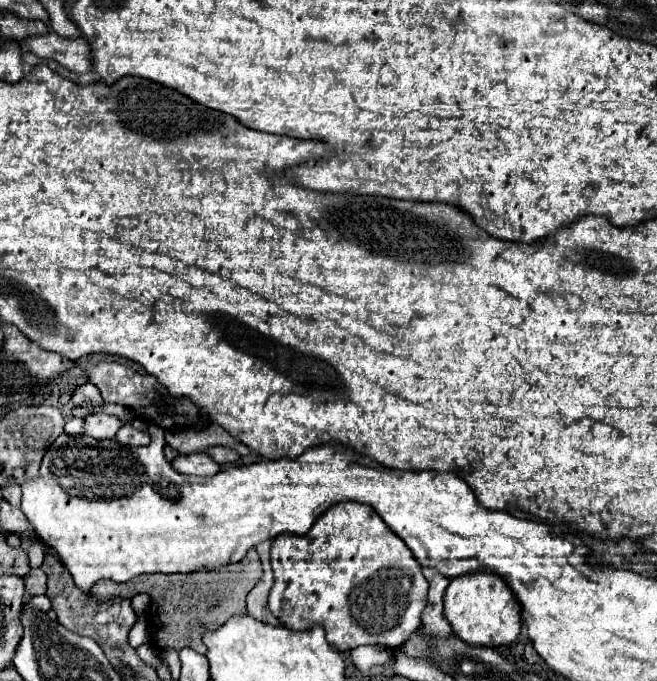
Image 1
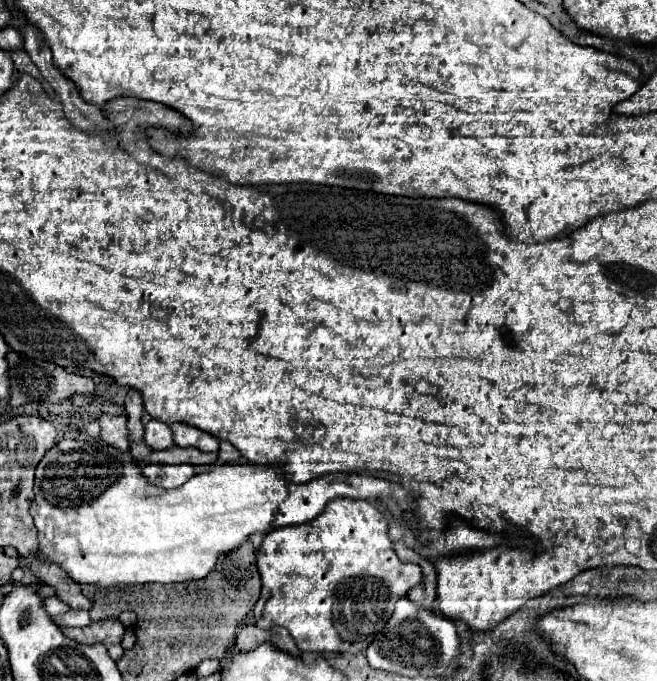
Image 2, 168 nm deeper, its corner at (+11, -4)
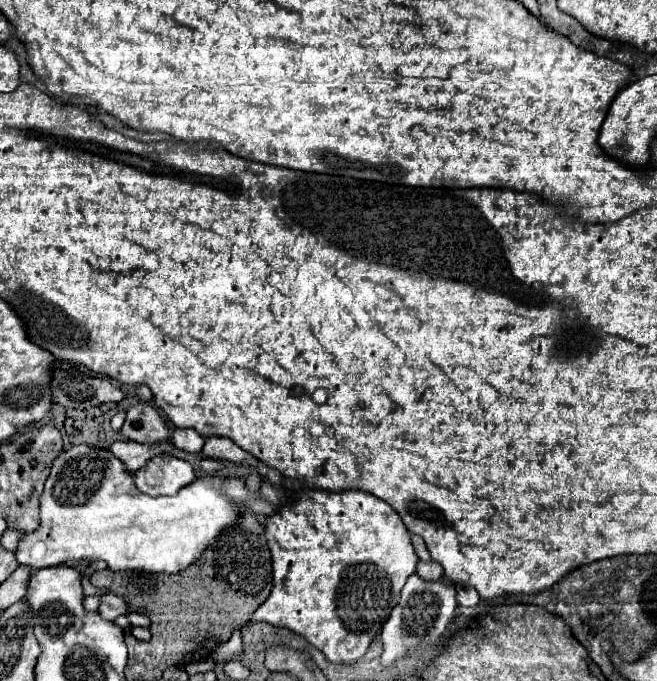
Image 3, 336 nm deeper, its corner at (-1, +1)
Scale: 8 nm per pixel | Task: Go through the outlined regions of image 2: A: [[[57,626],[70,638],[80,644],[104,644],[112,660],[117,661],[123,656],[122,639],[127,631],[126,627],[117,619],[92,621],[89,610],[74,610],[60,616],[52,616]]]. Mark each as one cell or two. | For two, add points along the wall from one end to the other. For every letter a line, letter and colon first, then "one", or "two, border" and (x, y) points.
A: two, border (92, 621), (81, 627), (61, 627)

